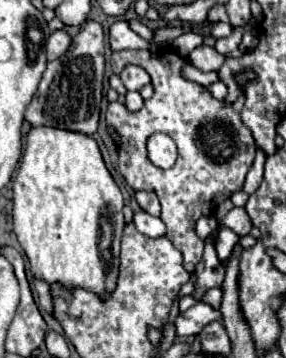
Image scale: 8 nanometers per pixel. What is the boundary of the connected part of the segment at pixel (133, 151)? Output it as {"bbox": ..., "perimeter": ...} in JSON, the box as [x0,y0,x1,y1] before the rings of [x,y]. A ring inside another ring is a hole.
{"bbox":[107,50,255,272],"perimeter":[[[119,50],[111,56],[111,68],[115,74],[129,64],[137,64],[147,70],[155,94],[145,100],[145,106],[139,112],[129,112],[127,108],[117,110],[117,104],[109,104],[107,124],[119,132],[119,166],[117,170],[125,176],[127,184],[133,190],[153,190],[161,202],[161,220],[167,226],[167,238],[183,254],[183,266],[187,272],[193,272],[203,256],[203,240],[195,234],[195,222],[201,216],[213,214],[219,202],[227,200],[233,192],[243,188],[245,176],[255,158],[255,140],[251,130],[241,120],[241,106],[245,96],[241,94],[233,104],[213,98],[213,94],[187,78],[183,78],[183,68],[189,64],[175,50]],[[229,108],[239,108],[235,112],[237,122],[221,122],[221,112],[229,114]],[[163,132],[169,134],[177,144],[177,162],[173,168],[163,170],[149,162],[145,142],[151,134]]]}

